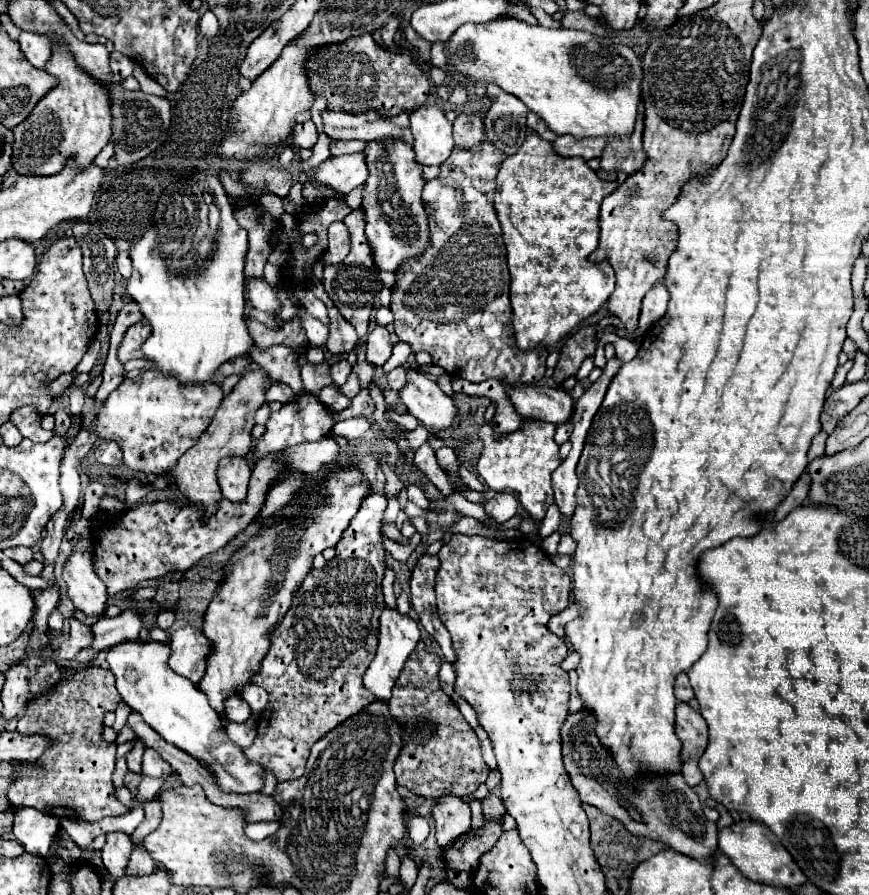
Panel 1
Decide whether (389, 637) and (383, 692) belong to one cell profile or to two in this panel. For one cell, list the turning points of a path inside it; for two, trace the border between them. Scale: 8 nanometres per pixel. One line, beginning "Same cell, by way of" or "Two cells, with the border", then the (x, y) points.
Same cell, by way of (379, 664)

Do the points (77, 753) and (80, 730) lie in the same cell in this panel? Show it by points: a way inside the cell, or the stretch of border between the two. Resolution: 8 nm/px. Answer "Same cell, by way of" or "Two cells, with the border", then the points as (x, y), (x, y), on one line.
Same cell, by way of (80, 740)

